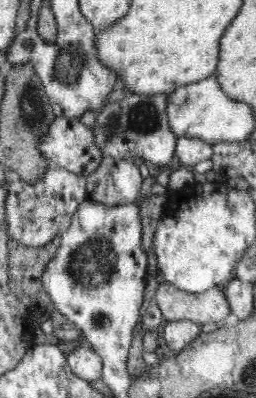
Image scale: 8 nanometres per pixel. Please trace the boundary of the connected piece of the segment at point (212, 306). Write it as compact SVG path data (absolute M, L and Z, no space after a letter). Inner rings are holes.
M160 283L155 292L155 302L166 322L192 320L196 324L223 324L231 307L222 288L216 287L200 294L179 291L172 283Z

